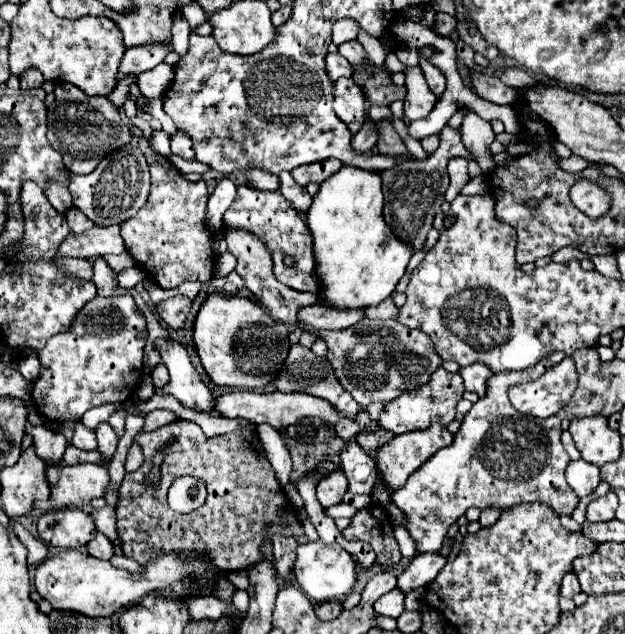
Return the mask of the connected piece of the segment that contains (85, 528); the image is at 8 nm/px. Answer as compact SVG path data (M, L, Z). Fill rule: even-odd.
M76 508L50 510L38 518L38 536L56 548L84 548L96 534L90 514Z

